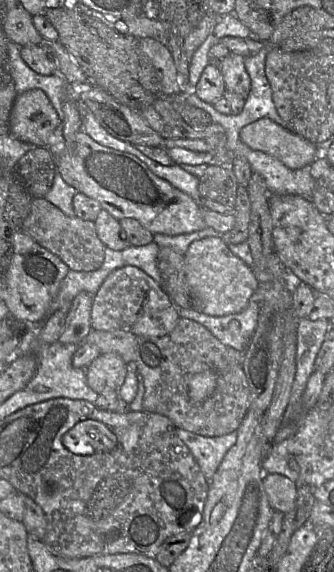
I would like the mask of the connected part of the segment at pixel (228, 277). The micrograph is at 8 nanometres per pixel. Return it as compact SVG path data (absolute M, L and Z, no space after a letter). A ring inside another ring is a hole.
M222 236L193 241L185 254L184 273L193 308L207 315L239 313L256 298L258 281L252 268L231 252Z

